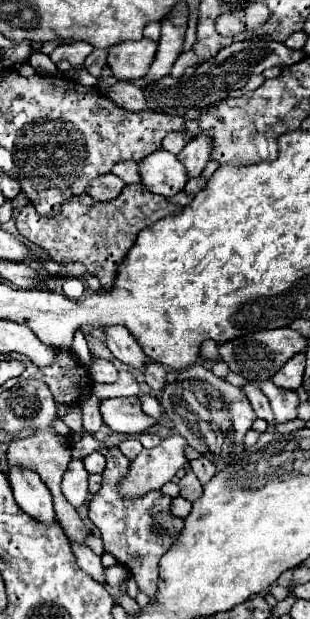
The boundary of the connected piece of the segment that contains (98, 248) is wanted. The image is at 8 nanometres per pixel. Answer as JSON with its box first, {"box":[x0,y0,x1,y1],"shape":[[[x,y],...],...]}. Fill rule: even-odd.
{"box":[17,183,181,291],"shape":[[[137,183],[125,185],[121,195],[107,203],[99,203],[89,195],[77,195],[73,199],[67,199],[61,205],[59,213],[53,217],[39,215],[35,207],[27,203],[17,217],[17,229],[25,239],[45,249],[55,263],[83,263],[87,273],[97,277],[101,287],[109,291],[113,287],[117,267],[127,251],[133,247],[137,233],[167,215],[179,213],[179,209],[181,205],[173,205],[165,197],[145,191],[145,187]]]}

